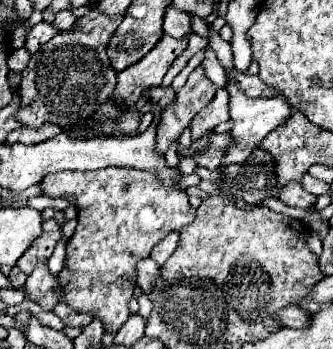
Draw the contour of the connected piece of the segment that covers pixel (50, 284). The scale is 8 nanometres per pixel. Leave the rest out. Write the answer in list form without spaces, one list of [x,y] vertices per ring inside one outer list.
[[[39,263],[25,283],[29,291],[27,297],[31,301],[37,301],[43,309],[53,311],[55,305],[59,303],[59,289],[61,289],[59,285],[61,285],[59,277],[49,271],[47,263]]]

